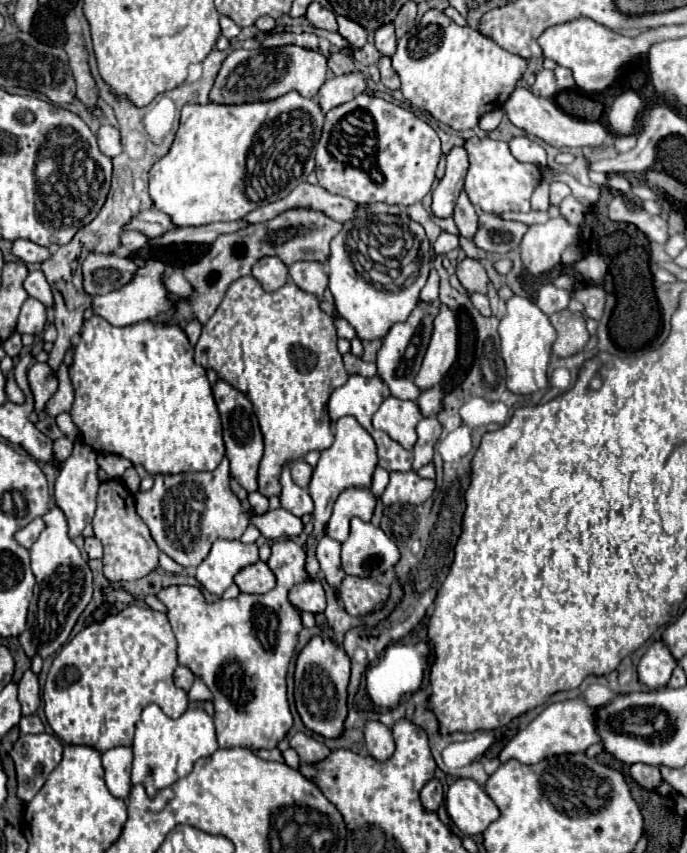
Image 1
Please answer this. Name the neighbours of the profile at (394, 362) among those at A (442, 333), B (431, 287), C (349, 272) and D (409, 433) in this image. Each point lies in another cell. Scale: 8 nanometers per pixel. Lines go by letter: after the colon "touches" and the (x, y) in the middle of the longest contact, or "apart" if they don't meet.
A: touches (426, 349)
B: touches (428, 303)
C: touches (399, 321)
D: touches (402, 399)

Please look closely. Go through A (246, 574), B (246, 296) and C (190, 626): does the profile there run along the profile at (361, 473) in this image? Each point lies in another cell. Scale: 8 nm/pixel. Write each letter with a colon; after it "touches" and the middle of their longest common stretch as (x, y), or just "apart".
A: apart
B: touches (333, 439)
C: touches (305, 563)

